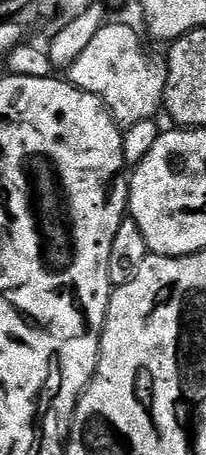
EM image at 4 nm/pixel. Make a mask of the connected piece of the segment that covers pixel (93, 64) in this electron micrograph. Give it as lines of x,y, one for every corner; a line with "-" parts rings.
126,21
120,23
105,23
98,33
90,39
89,45
83,49
82,54
66,73
67,80
84,92
94,93
104,104
121,127
130,128
138,121
153,119
161,112
167,81
167,58
160,54
152,57
144,53
136,27

